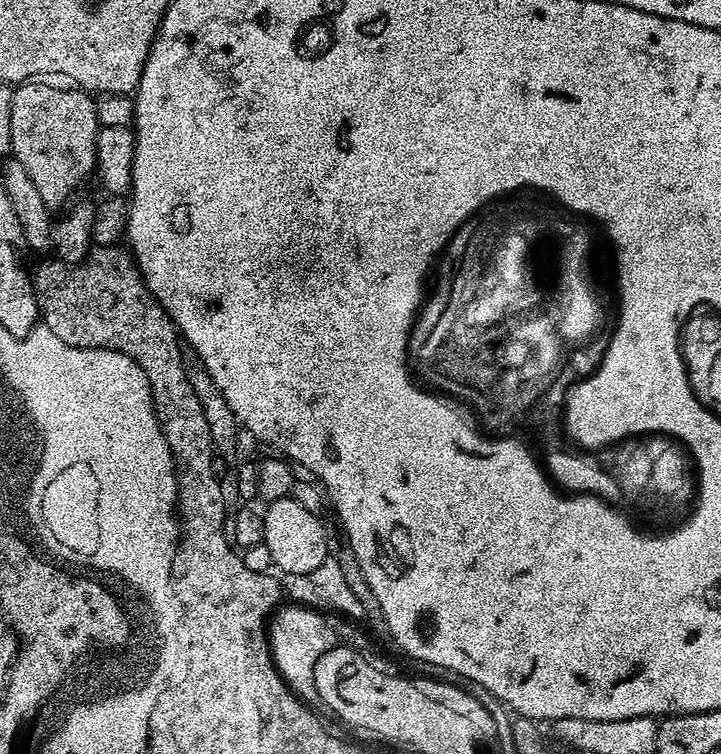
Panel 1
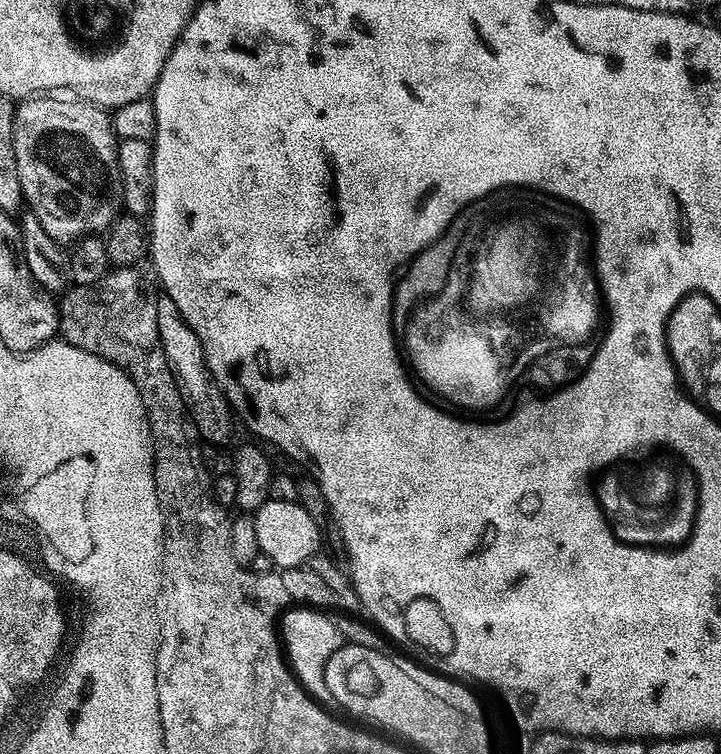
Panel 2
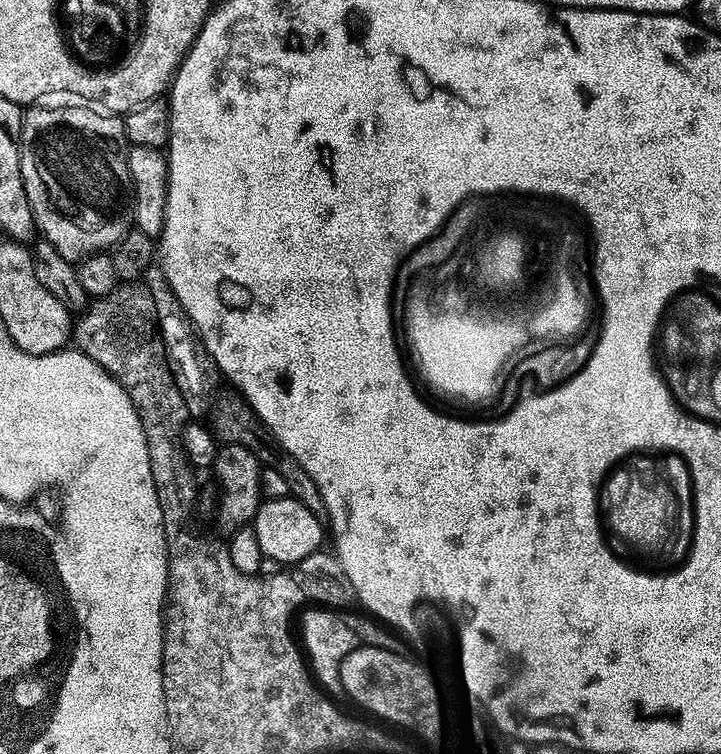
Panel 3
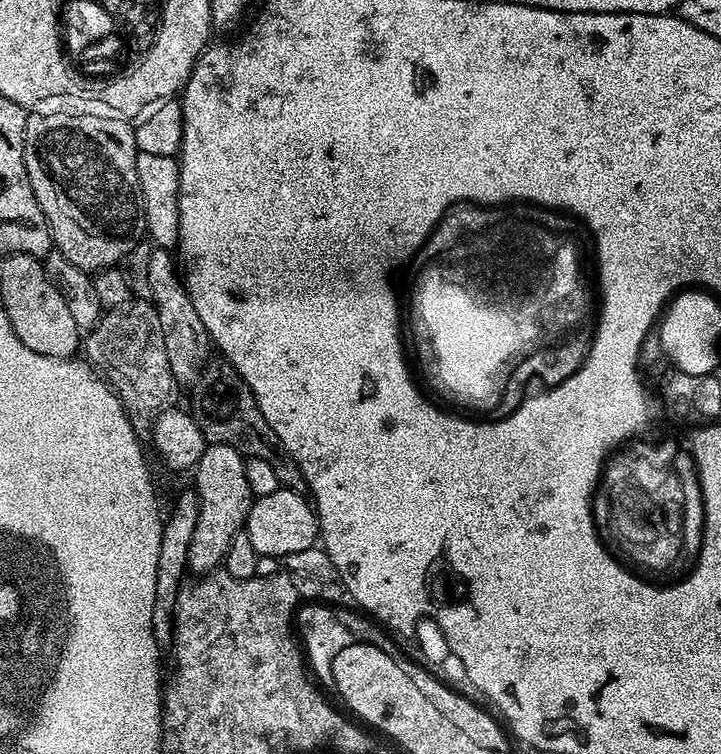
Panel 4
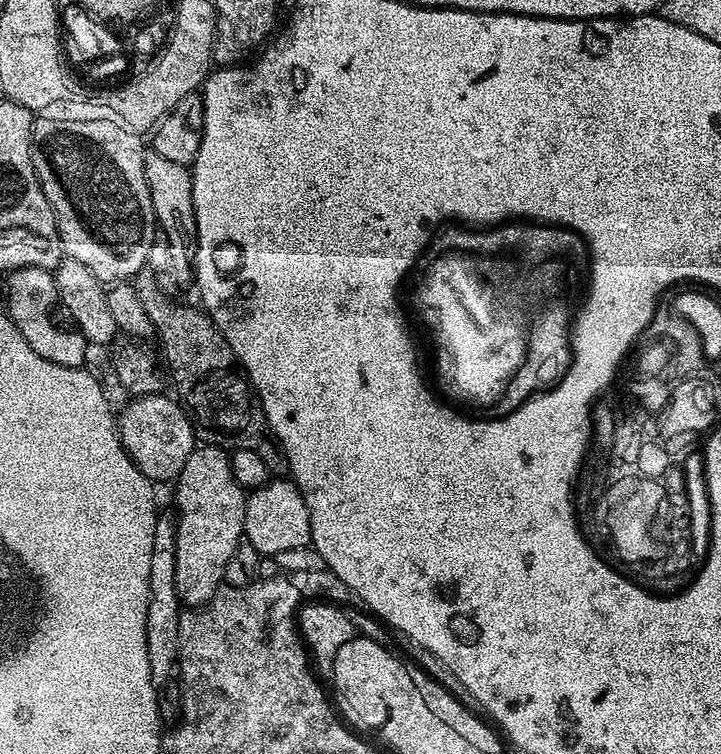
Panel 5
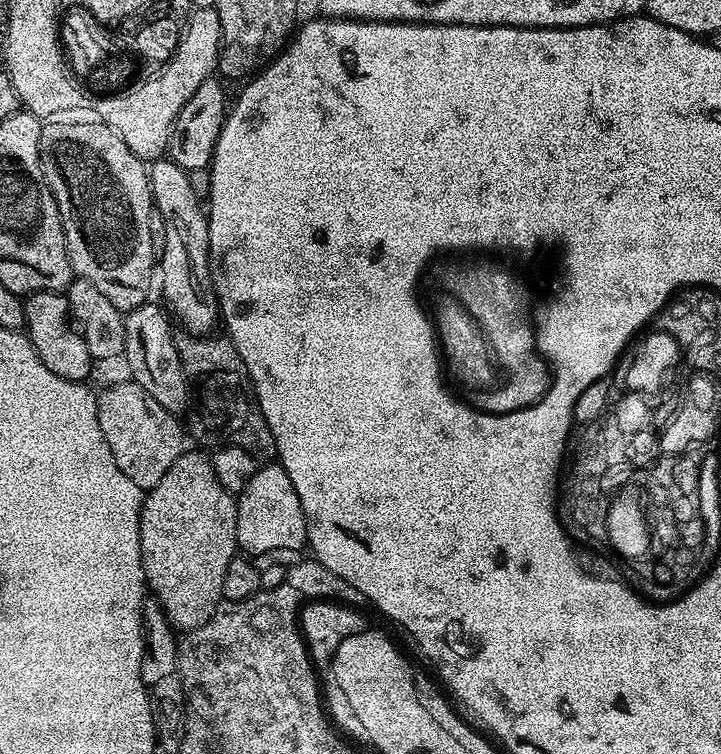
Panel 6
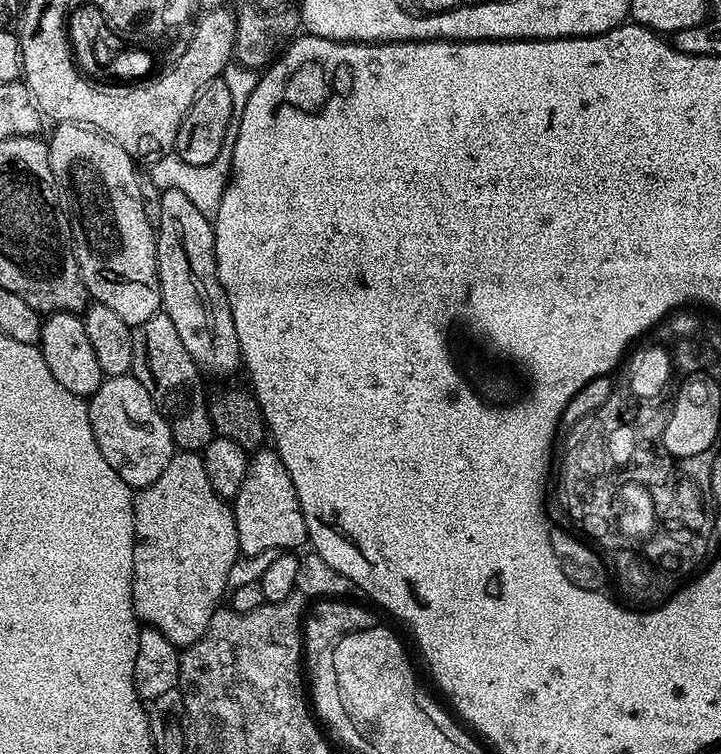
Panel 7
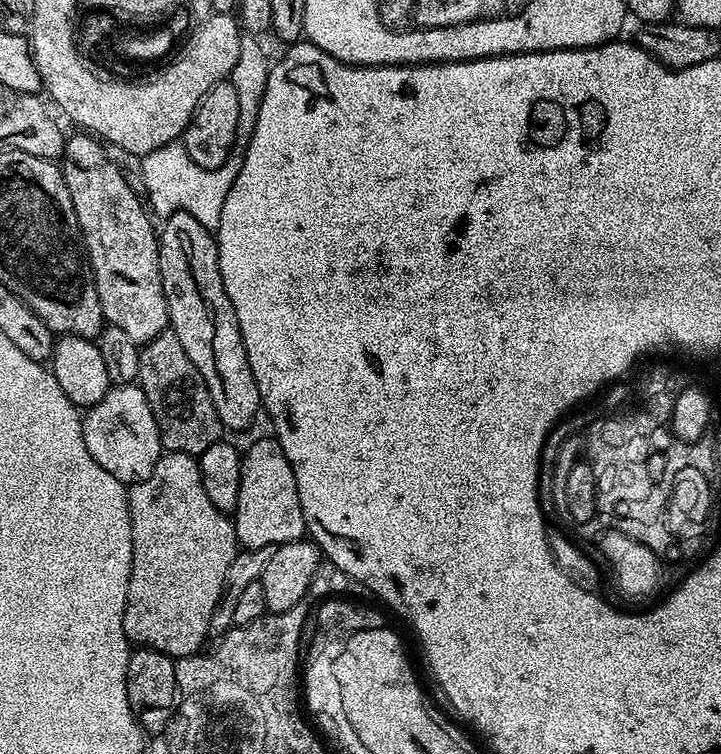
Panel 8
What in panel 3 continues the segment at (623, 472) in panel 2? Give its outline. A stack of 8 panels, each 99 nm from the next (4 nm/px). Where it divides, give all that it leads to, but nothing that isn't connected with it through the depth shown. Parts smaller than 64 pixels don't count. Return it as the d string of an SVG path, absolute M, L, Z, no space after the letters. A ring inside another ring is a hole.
M658 446L654 454L646 450L629 450L617 457L610 470L604 475L604 480L598 490L594 490L592 504L596 504L596 532L600 532L600 544L604 544L604 552L620 564L620 568L628 568L628 572L636 572L636 576L644 576L651 580L668 580L668 576L676 576L676 572L684 572L688 564L692 564L692 556L696 552L696 536L700 531L696 529L696 518L688 519L688 532L684 532L684 552L680 556L668 556L668 548L644 548L644 544L636 544L636 540L628 540L628 536L619 536L616 528L612 528L612 516L608 516L608 504L604 504L604 492L608 492L608 484L612 484L612 476L632 476L640 488L648 488L648 496L656 496L656 500L672 500L676 504L676 512L694 512L694 501L698 494L696 471L690 470L690 462L680 453L680 446Z

